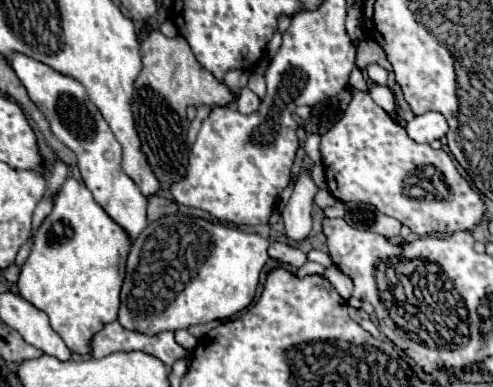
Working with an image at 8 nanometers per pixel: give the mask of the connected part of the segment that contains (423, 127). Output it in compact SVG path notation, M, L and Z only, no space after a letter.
M425 112L421 116L415 116L407 126L405 126L407 134L421 144L431 144L433 140L441 140L445 138L449 124L445 120L443 114L439 112Z

